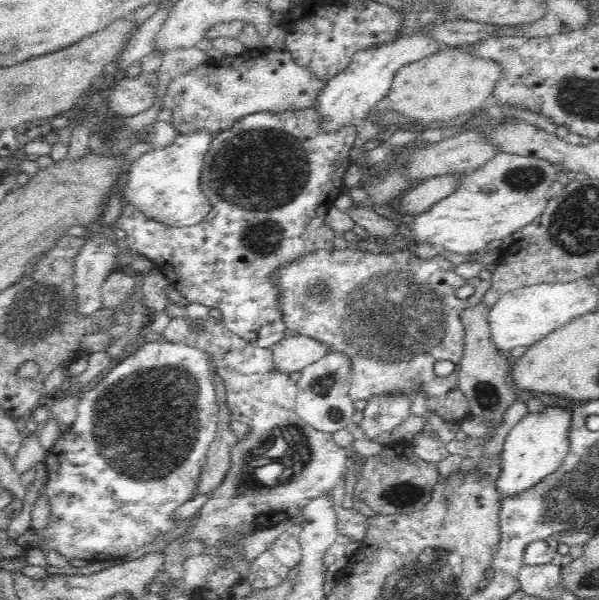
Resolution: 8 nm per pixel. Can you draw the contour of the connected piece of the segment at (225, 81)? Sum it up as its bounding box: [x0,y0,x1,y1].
[160,45,327,135]

